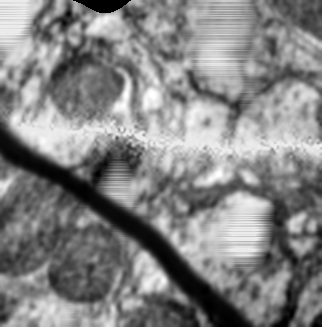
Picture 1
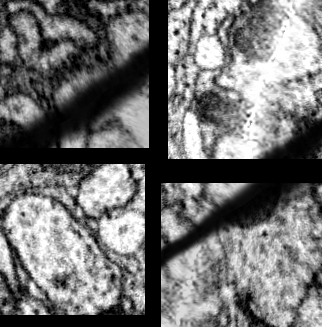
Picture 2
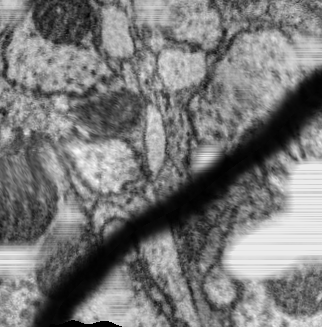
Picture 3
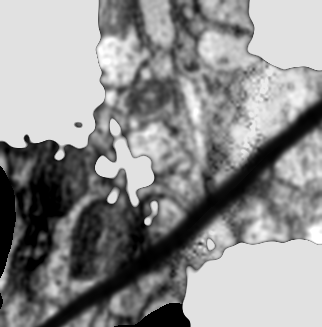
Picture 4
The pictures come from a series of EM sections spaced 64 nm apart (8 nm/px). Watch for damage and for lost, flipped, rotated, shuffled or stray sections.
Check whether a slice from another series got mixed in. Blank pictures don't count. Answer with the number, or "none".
none

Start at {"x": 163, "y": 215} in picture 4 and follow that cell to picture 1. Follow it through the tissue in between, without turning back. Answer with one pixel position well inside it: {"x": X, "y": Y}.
{"x": 146, "y": 270}

